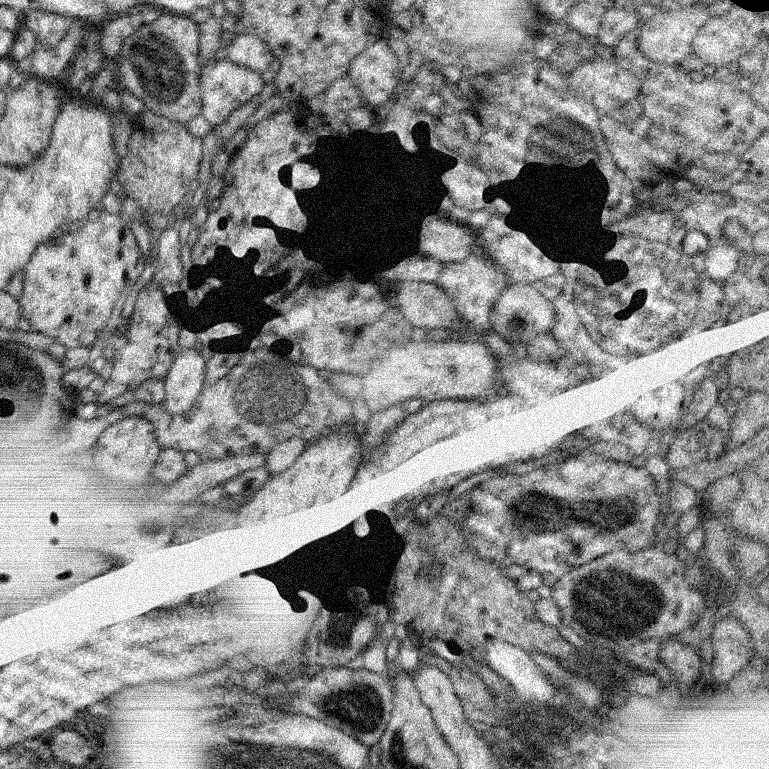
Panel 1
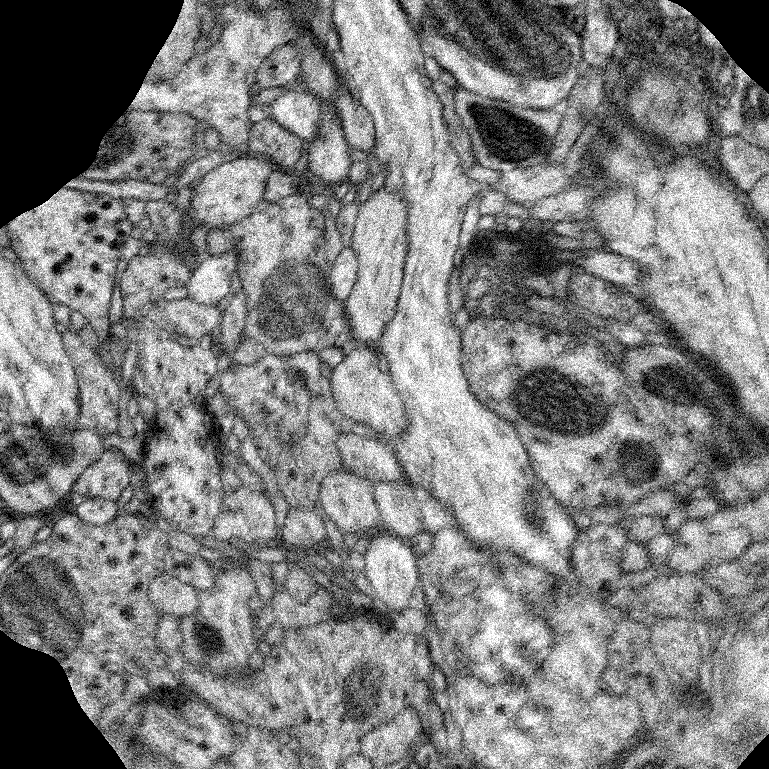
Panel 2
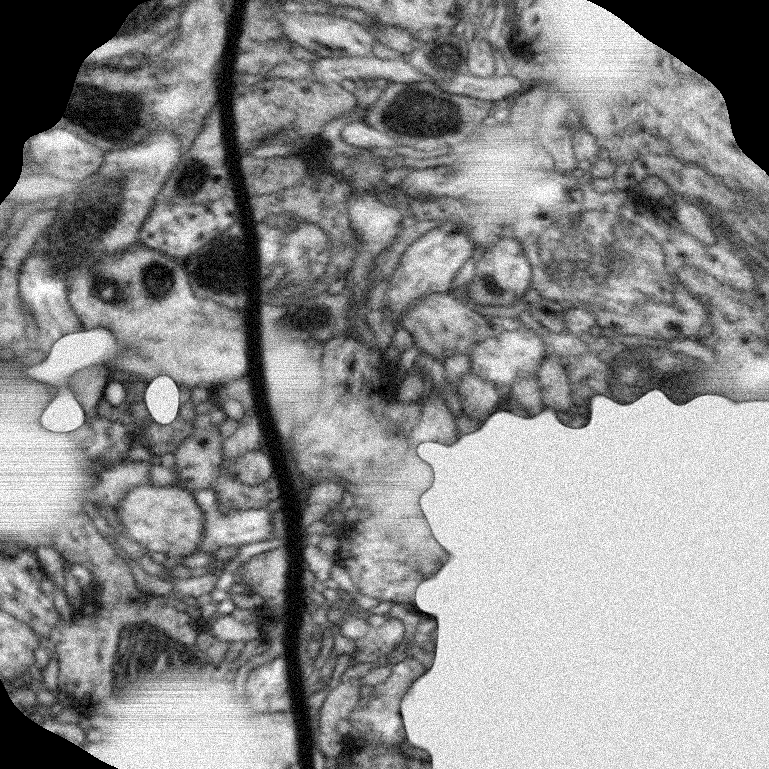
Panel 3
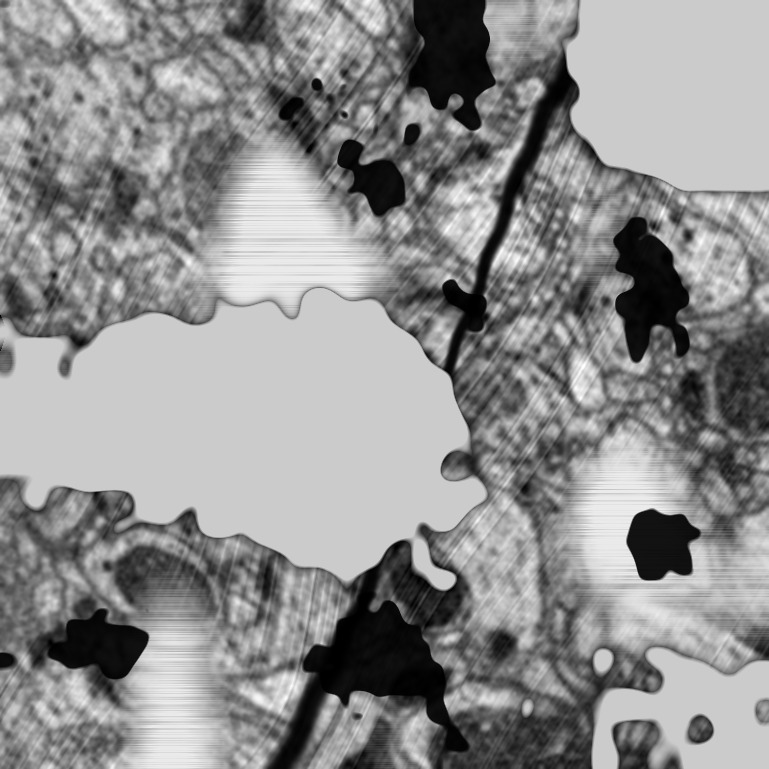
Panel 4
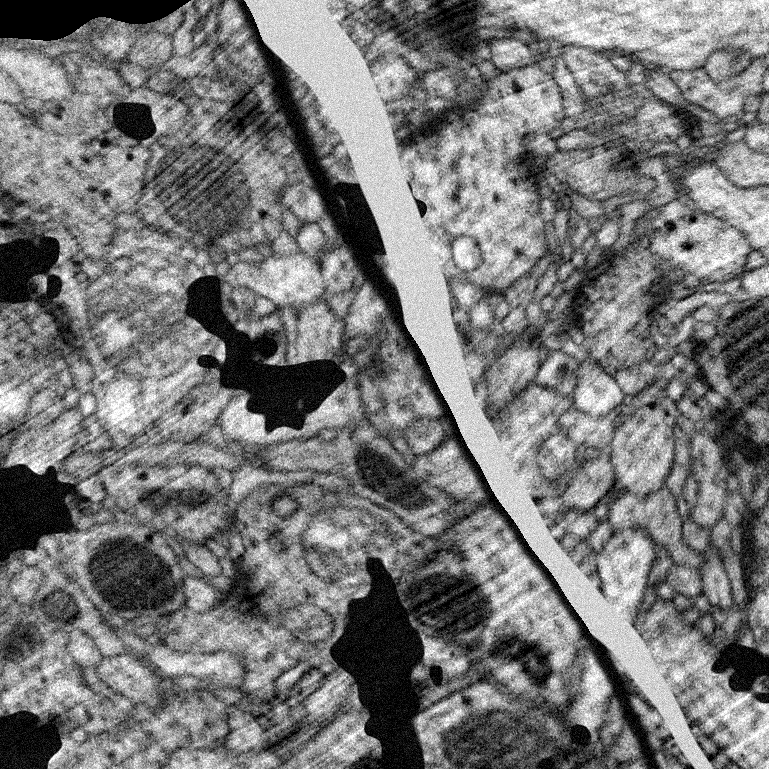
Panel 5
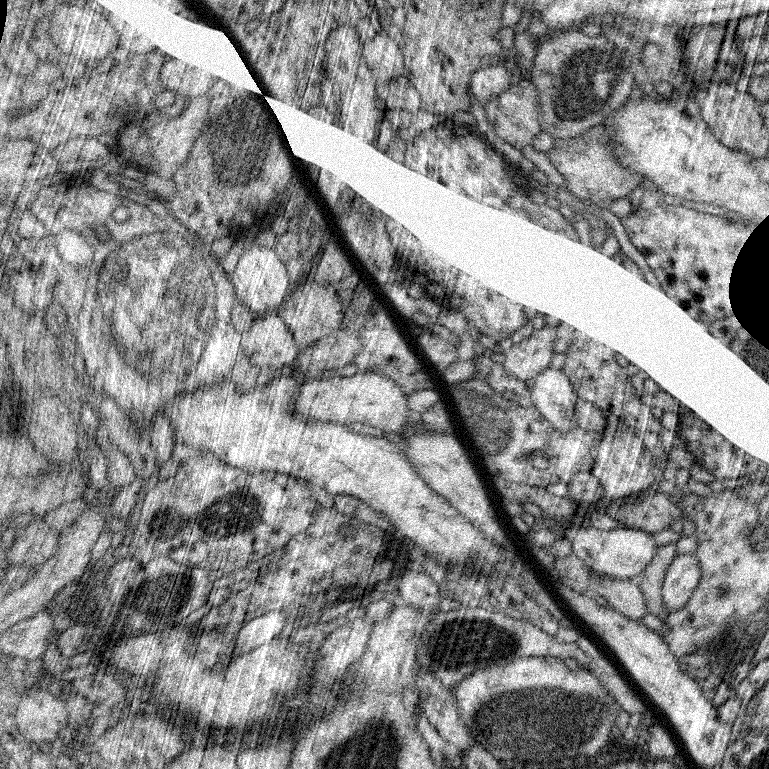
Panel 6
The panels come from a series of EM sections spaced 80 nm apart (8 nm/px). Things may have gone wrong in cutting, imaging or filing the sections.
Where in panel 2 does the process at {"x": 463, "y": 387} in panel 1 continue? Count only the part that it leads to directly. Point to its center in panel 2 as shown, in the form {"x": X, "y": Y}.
{"x": 359, "y": 388}

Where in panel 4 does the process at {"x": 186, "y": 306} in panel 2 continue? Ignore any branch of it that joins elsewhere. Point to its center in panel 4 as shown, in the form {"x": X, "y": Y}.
{"x": 520, "y": 338}

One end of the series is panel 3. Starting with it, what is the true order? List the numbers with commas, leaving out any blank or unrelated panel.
3, 5, 4, 1, 6, 2

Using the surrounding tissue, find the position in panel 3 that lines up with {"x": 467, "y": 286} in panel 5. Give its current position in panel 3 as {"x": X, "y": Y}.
{"x": 374, "y": 518}

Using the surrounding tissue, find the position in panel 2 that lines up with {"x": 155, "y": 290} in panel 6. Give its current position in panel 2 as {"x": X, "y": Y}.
{"x": 492, "y": 632}

